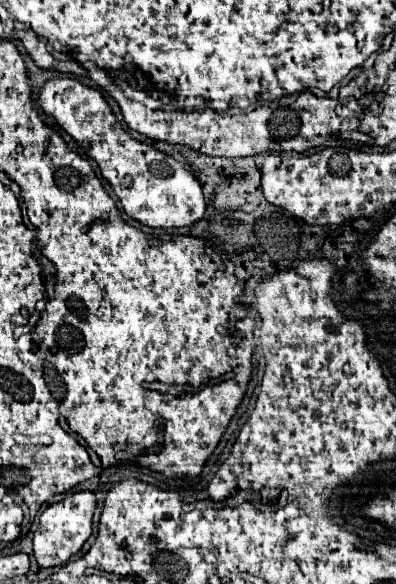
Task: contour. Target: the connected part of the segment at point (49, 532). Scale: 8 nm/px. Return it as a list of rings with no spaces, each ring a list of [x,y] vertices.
[[[78,491],[62,501],[48,505],[44,513],[40,515],[38,529],[34,533],[34,557],[40,567],[60,567],[64,565],[74,553],[80,551],[80,547],[86,543],[86,539],[92,533],[92,515],[96,507],[96,497],[92,491]]]

